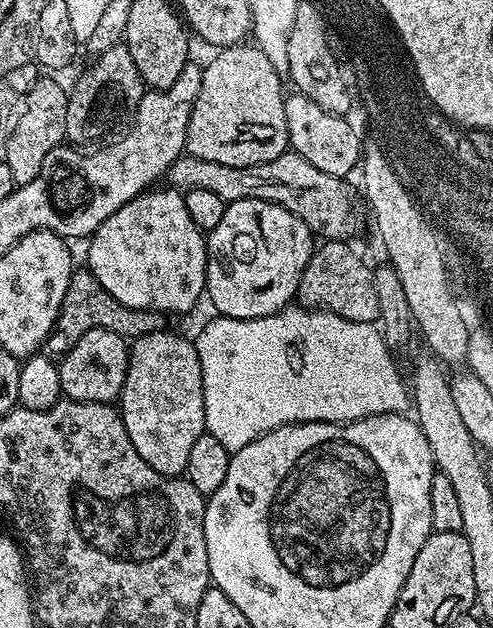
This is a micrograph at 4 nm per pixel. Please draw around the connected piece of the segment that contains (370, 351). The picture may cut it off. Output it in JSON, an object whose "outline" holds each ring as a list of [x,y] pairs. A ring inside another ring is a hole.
{"outline":[[[288,305],[275,315],[266,315],[256,319],[228,319],[214,317],[199,331],[199,336],[194,336],[194,343],[199,349],[201,361],[201,377],[205,381],[207,393],[207,425],[206,434],[215,435],[217,441],[225,445],[229,452],[236,452],[245,443],[251,443],[258,436],[269,433],[273,427],[283,427],[291,423],[323,423],[334,421],[336,423],[352,423],[364,419],[371,414],[393,413],[394,415],[406,412],[409,407],[409,387],[399,380],[399,371],[391,364],[392,348],[383,341],[382,330],[377,329],[375,323],[358,323],[346,320],[345,317],[335,315],[331,311],[322,309],[308,309],[302,305]]]}

